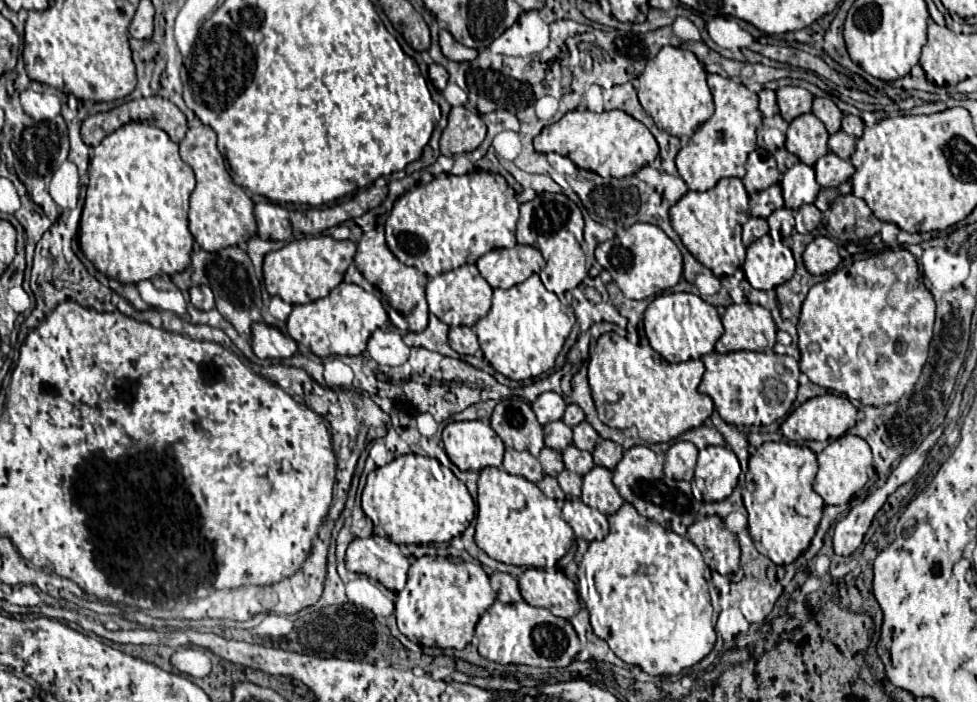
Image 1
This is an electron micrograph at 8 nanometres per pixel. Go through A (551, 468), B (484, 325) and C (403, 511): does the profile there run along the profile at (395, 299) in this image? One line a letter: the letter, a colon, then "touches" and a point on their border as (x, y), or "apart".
A: apart
B: apart
C: apart

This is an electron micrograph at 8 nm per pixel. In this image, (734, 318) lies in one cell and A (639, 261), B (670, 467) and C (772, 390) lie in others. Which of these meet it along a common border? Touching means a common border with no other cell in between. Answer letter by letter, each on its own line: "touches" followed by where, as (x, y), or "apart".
A: apart
B: apart
C: touches (741, 350)

